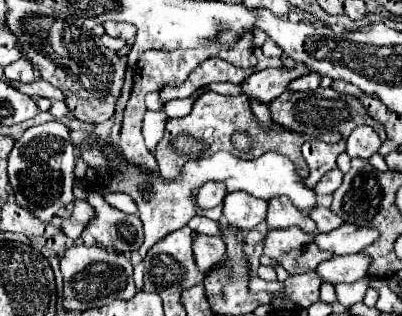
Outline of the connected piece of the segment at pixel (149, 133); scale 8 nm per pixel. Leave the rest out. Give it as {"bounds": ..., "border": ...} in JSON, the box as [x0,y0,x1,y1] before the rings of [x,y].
{"bounds":[142,111,167,153],"border":[[[147,111],[142,121],[142,134],[147,149],[153,153],[156,145],[162,139],[165,125],[167,123],[167,115],[163,113],[155,113],[155,111]]]}

